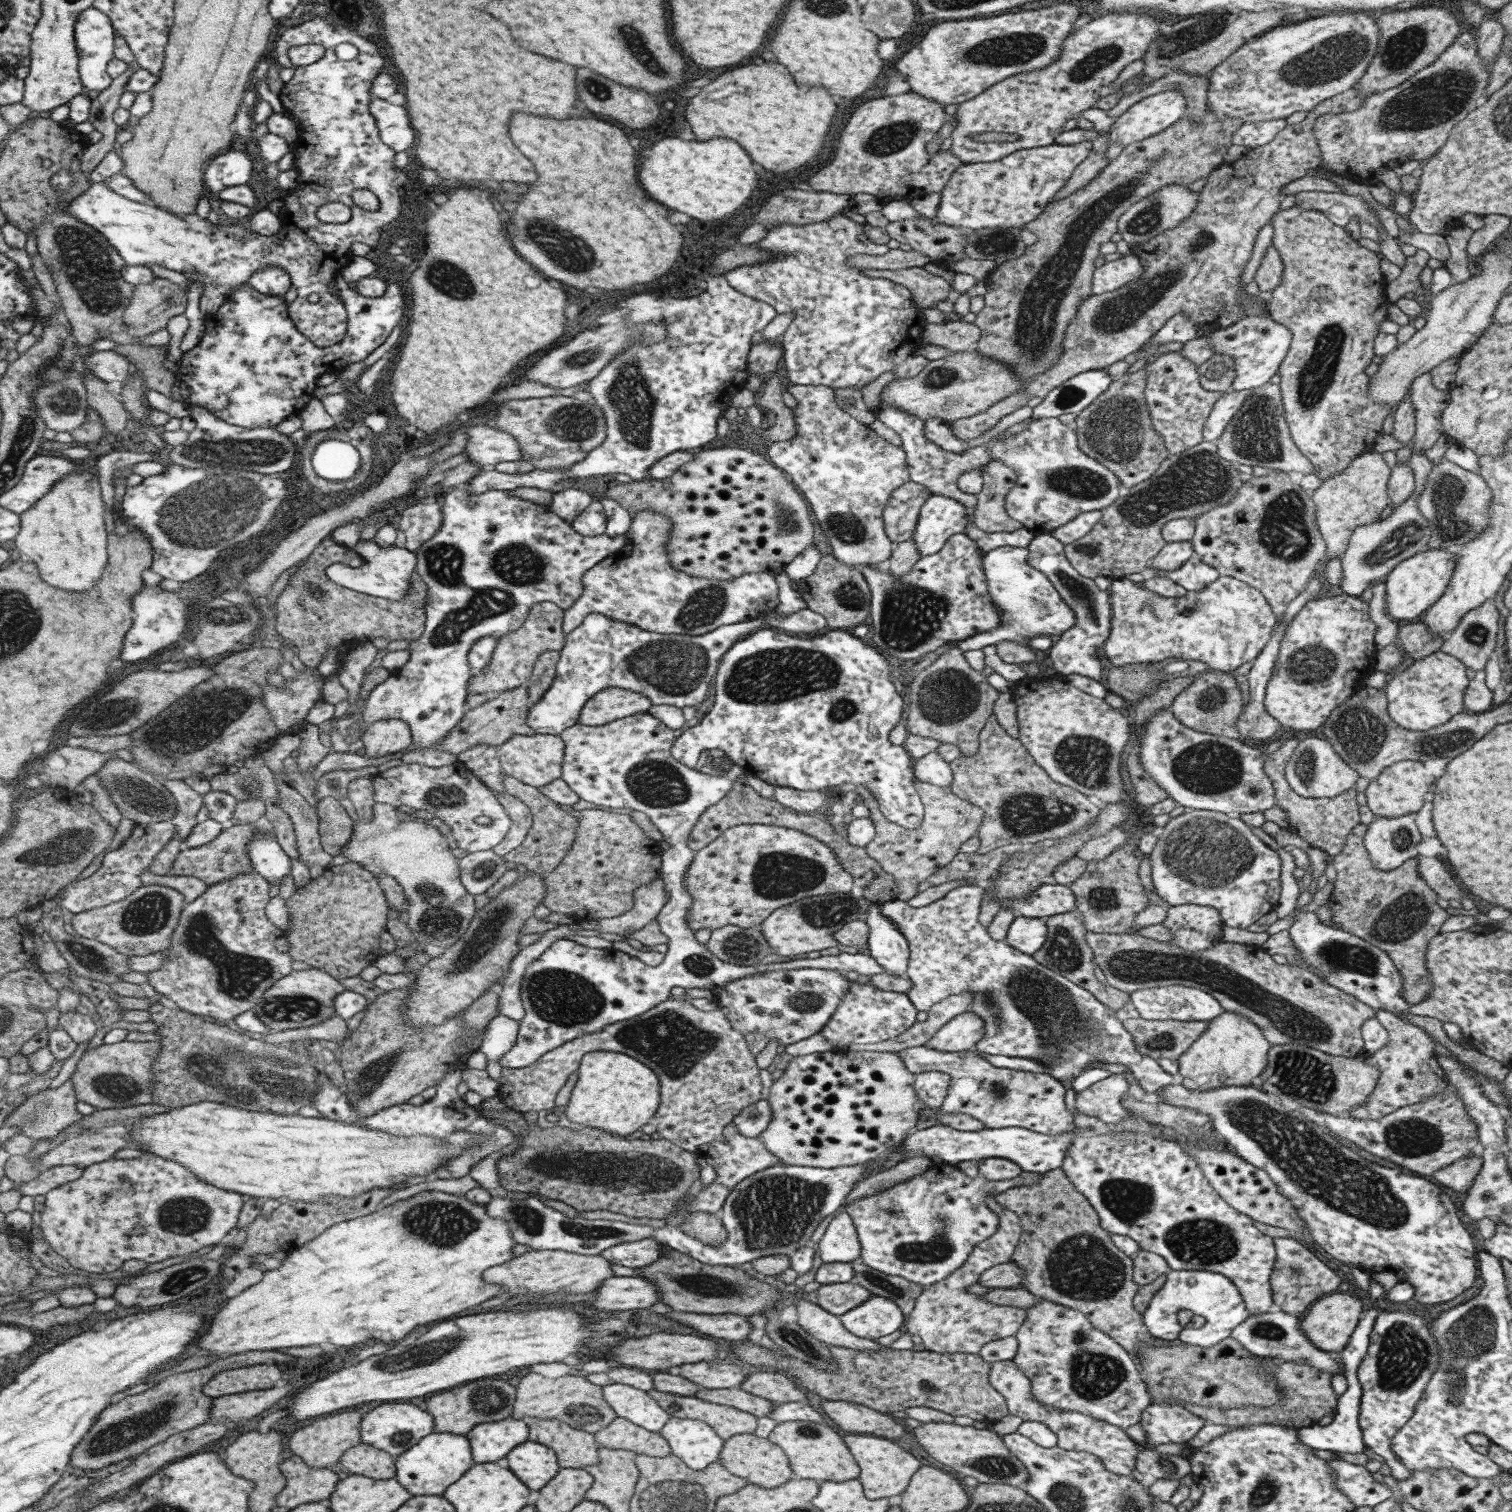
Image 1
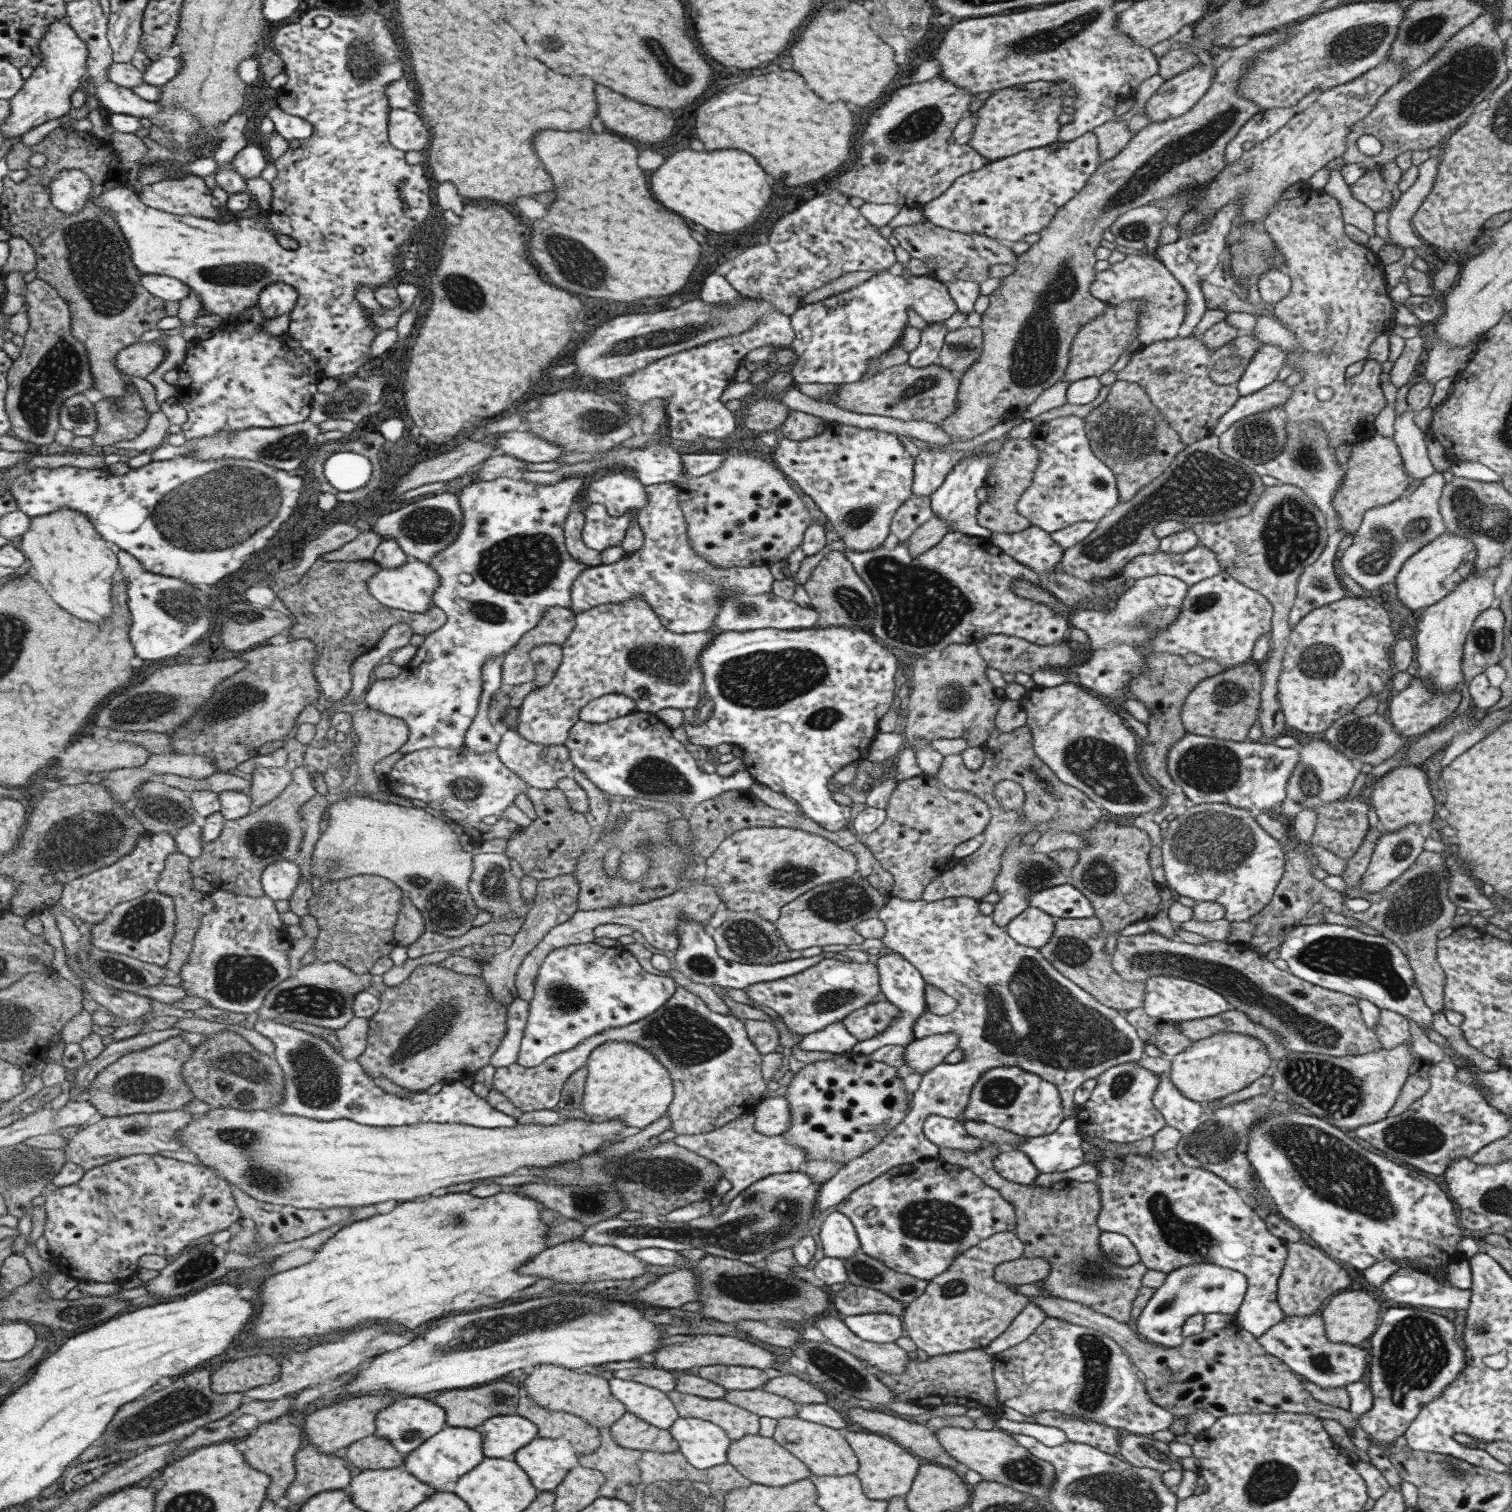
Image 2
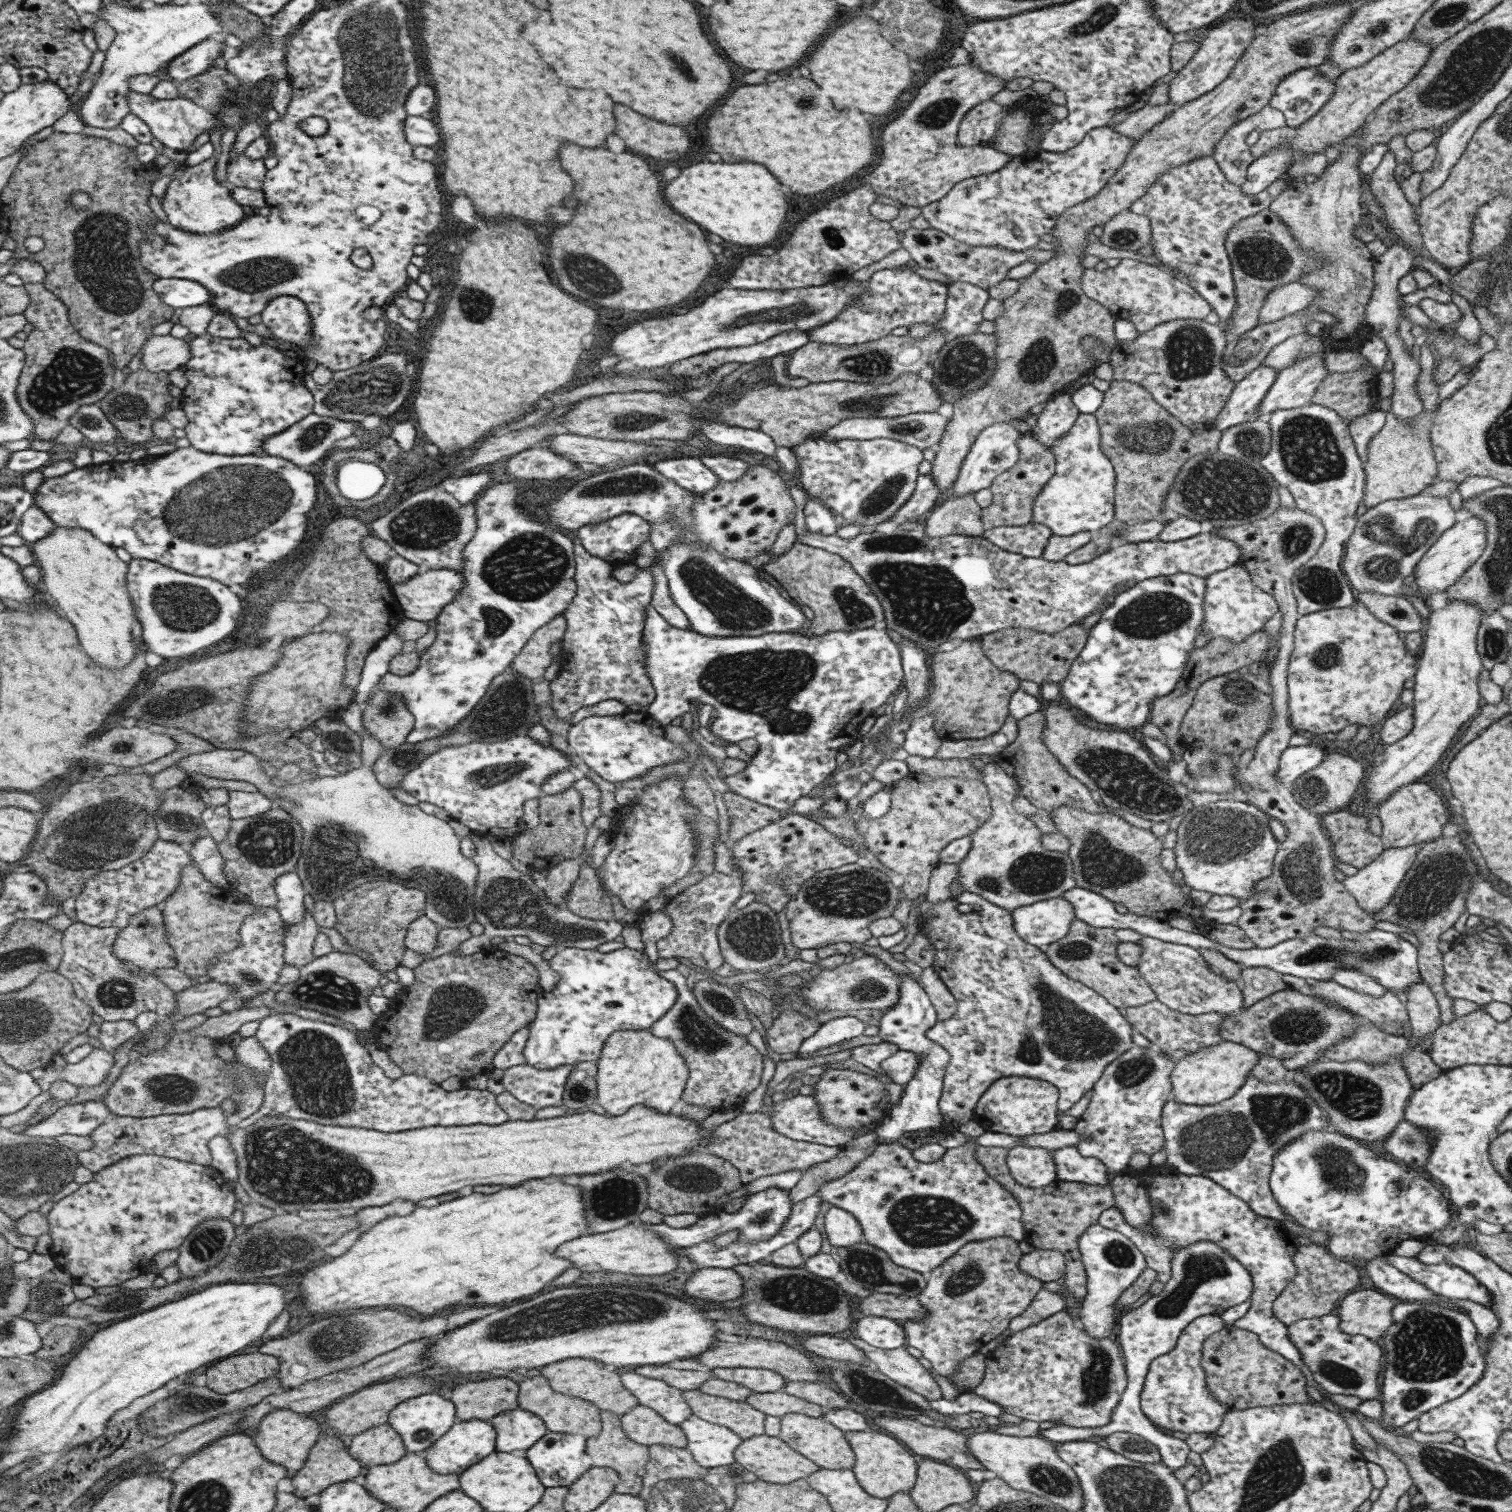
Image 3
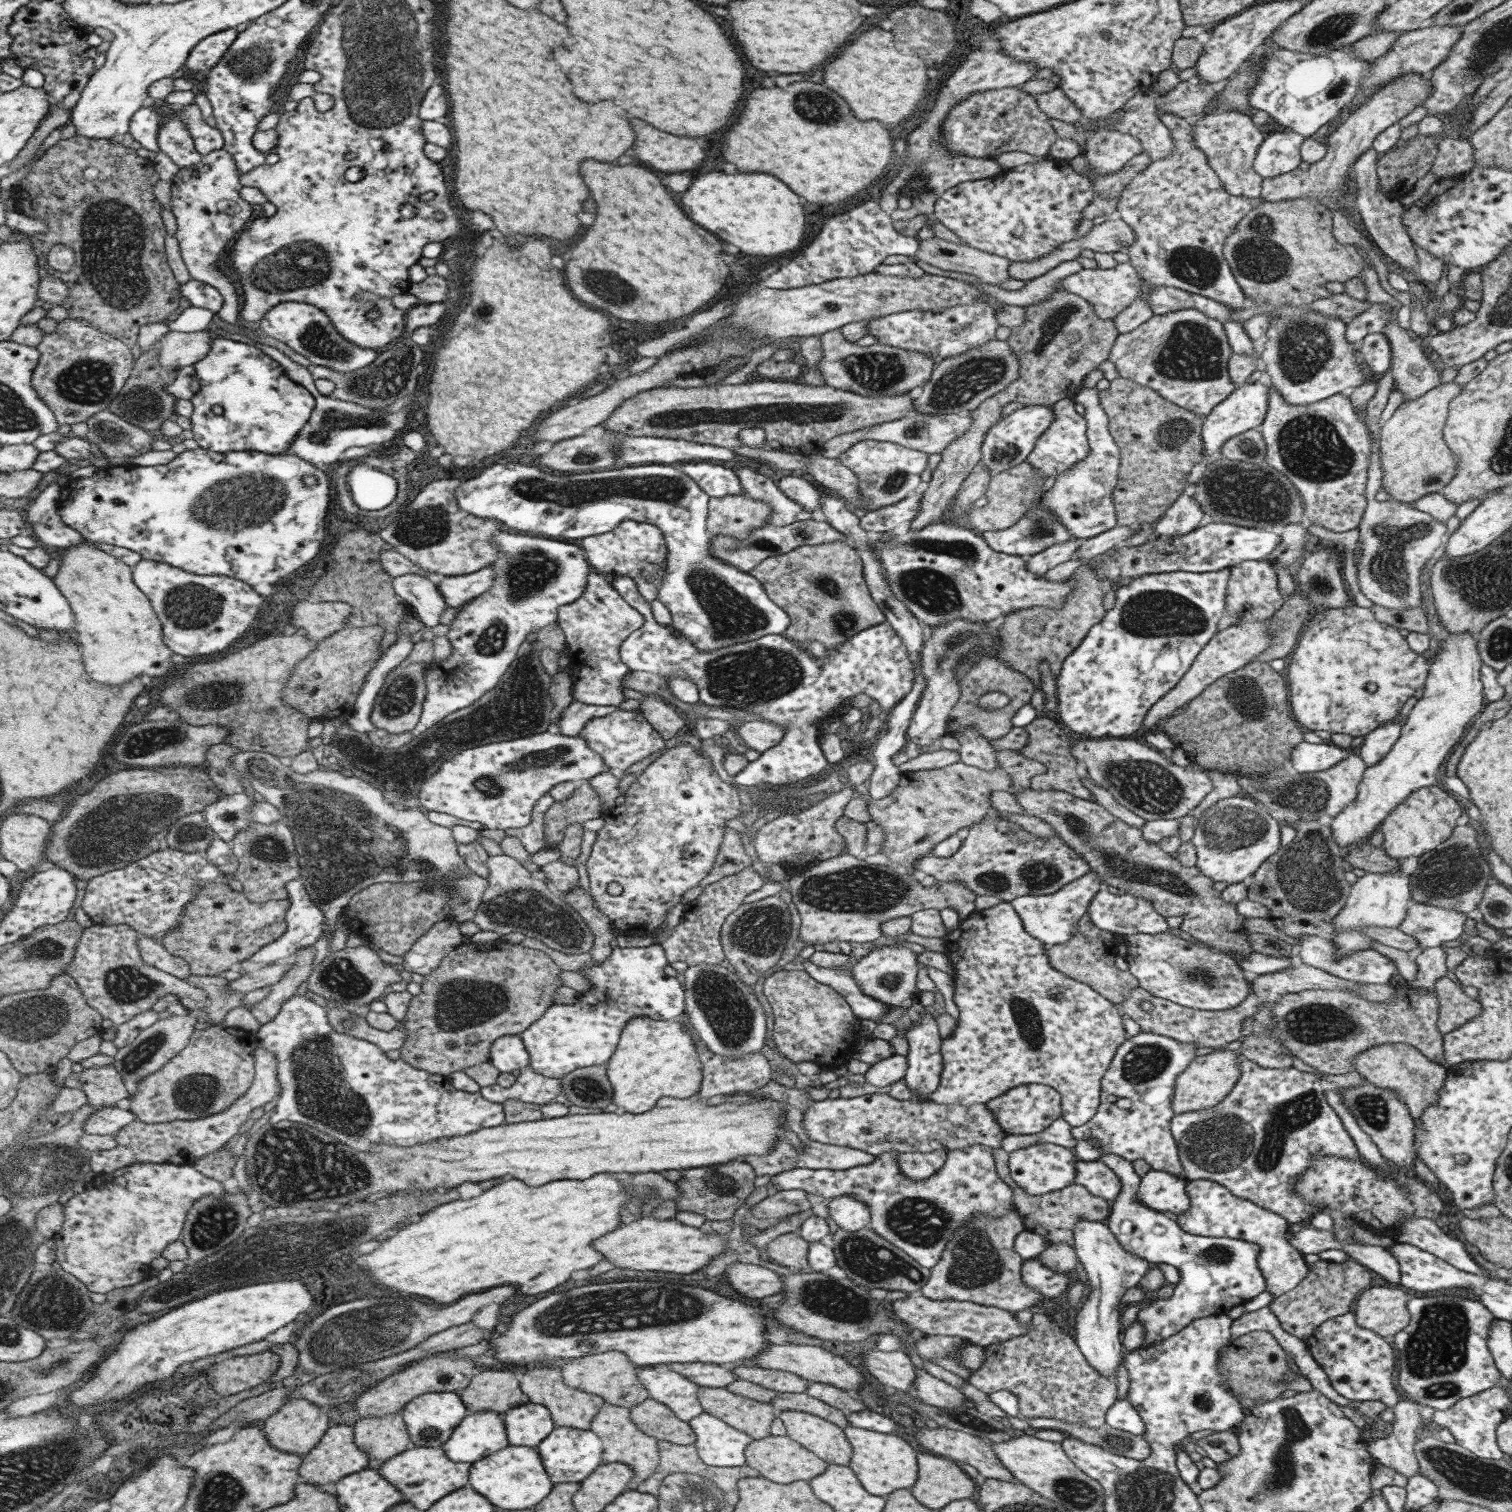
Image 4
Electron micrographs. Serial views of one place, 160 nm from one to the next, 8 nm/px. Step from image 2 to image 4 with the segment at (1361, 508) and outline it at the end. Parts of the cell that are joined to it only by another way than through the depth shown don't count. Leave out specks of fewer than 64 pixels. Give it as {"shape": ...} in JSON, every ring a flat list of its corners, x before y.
{"shape":[[1454,381,1431,388,1415,400,1403,401,1379,429,1378,455,1382,478,1380,487,1394,501,1413,503,1423,496,1440,493,1451,480,1456,456,1442,439,1449,402,1459,394,1463,384]]}

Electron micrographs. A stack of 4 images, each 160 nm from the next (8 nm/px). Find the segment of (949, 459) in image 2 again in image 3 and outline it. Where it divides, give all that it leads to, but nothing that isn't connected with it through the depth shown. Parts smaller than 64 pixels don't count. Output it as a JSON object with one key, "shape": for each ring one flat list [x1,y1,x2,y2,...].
{"shape":[[918,474,911,497,899,506,894,517,885,522,893,521,898,524,898,527,901,527,913,518,919,518,924,513,930,512,941,497,932,476,930,474]]}

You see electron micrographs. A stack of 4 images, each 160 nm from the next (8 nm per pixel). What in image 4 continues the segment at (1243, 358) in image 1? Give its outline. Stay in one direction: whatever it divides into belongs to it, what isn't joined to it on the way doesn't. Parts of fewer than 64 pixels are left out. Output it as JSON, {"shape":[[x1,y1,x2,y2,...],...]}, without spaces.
{"shape":[[1263,379,1252,383,1247,381,1243,385,1235,386,1227,398,1215,405,1209,414,1204,415,1200,430,1203,445,1202,462,1198,464,1202,463,1204,466,1211,464,1213,462,1211,454,1220,450,1223,442,1246,430,1255,429,1262,423,1268,403,1268,387]]}

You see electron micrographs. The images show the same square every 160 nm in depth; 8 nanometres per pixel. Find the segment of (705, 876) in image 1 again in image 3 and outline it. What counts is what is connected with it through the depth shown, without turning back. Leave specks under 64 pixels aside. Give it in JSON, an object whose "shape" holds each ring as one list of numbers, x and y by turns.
{"shape":[[791,812,784,813,777,822,730,842,729,847,735,858,734,865,741,872,742,892,756,892,754,901,766,904,776,913,786,906,808,878,825,869,853,864,858,858,856,850,843,846,837,836,816,821]]}

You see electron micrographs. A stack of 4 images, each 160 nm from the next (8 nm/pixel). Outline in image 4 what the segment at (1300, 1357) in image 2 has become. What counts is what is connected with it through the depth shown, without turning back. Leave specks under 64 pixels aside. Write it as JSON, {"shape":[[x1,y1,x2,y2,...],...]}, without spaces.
{"shape":[[1347,1311,1345,1314,1328,1318,1318,1324,1312,1333,1307,1336,1305,1344,1308,1353,1315,1359,1318,1367,1327,1375,1330,1385,1347,1400,1378,1400,1384,1406,1391,1408,1400,1401,1399,1394,1393,1386,1393,1352,1391,1346,1375,1334,1372,1330,1367,1330,1355,1324,1354,1314]]}

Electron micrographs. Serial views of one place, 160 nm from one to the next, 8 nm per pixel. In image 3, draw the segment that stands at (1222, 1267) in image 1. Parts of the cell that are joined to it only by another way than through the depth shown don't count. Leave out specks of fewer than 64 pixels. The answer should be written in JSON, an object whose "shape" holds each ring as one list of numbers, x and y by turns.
{"shape":[[1165,1164,1149,1165,1149,1167,1145,1167,1142,1171,1133,1171,1133,1173,1137,1178,1141,1179,1144,1189,1148,1194,1151,1205,1150,1226,1154,1228,1154,1234,1156,1235,1144,1235,1140,1233,1135,1227,1124,1221,1120,1210,1115,1205,1111,1205,1099,1215,1097,1224,1125,1235,1137,1247,1137,1250,1143,1256,1146,1266,1156,1272,1156,1280,1163,1284,1171,1280,1171,1250,1174,1250,1174,1248,1187,1246,1198,1240,1210,1240,1219,1246,1219,1248,1225,1250,1225,1253,1229,1257,1235,1259,1241,1266,1245,1267,1245,1270,1250,1274,1252,1282,1252,1291,1250,1297,1246,1300,1249,1303,1248,1309,1241,1318,1237,1318,1233,1322,1233,1327,1256,1334,1259,1342,1265,1348,1290,1360,1305,1375,1309,1386,1314,1386,1317,1389,1320,1388,1312,1379,1311,1373,1306,1369,1306,1366,1301,1362,1298,1350,1289,1342,1286,1326,1272,1311,1272,1302,1296,1273,1293,1257,1295,1252,1297,1252,1299,1242,1295,1235,1285,1229,1280,1221,1255,1214,1246,1202,1243,1202,1210,1178,1199,1175,1182,1175]]}

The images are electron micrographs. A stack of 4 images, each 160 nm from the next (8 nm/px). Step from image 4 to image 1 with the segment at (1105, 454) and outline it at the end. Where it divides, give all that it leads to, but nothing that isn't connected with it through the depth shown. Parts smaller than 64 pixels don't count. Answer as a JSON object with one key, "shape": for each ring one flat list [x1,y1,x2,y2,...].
{"shape":[[1045,417,1029,421,1017,434,1008,437,995,435,984,443,990,460,998,460,1016,472,1016,483,1005,494,1005,513,1019,522,1029,533,1049,534,1055,528,1071,522,1079,514,1101,511,1119,497,1119,479,1106,466,1089,458,1078,449,1076,432,1072,425,1064,425,1056,418]]}

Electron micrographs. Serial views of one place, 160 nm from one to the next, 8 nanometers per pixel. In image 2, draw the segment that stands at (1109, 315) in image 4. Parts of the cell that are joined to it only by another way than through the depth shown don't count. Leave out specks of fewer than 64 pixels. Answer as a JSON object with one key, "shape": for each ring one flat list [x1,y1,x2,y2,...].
{"shape":[[1141,254,1125,255,1123,260,1110,264,1109,268,1094,274,1093,282,1090,284,1089,294,1096,300,1109,305,1129,304,1131,300,1139,300,1144,305,1137,323,1137,340,1141,345,1147,346,1158,340,1171,340,1177,335,1177,329,1184,317,1185,291,1183,287,1173,278,1173,275,1157,259]]}

